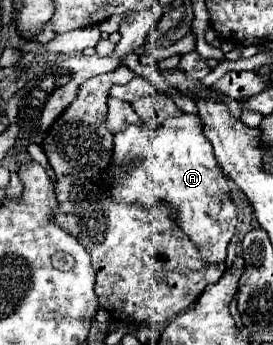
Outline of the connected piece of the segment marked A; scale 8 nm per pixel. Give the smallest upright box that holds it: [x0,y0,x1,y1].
[106,114,236,264]

